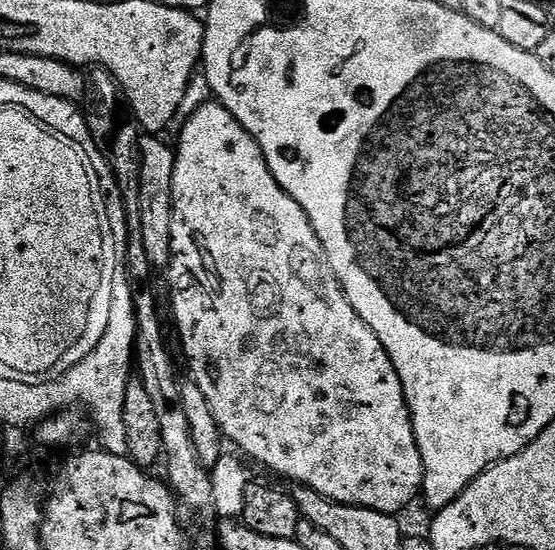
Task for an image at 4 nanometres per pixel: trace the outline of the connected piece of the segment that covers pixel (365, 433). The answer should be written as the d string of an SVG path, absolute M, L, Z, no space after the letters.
M208 102L204 106L200 106L200 110L196 110L196 114L192 114L181 125L182 133L178 136L178 144L176 143L176 151L174 153L174 173L172 174L172 186L170 187L170 203L172 205L172 215L170 218L170 263L168 265L168 273L170 272L170 296L174 299L174 324L178 327L178 336L182 339L182 352L186 355L186 364L190 367L189 374L192 381L200 386L201 393L208 400L208 406L211 407L212 414L215 416L216 422L219 424L223 437L227 441L230 440L235 444L237 451L243 457L255 460L258 464L263 464L266 468L271 468L274 472L279 472L282 476L287 476L290 480L295 480L295 485L311 488L316 490L324 498L335 500L341 504L351 504L357 508L371 508L372 510L380 510L391 514L401 513L401 508L406 508L417 497L422 490L422 475L424 474L424 466L420 458L420 450L416 442L416 434L412 426L412 418L410 411L406 405L404 398L404 386L400 382L400 374L396 374L396 366L392 366L392 358L388 358L388 354L384 350L384 346L380 342L380 338L376 338L376 334L368 326L368 322L364 322L364 318L360 318L360 314L356 314L356 310L352 310L352 302L348 302L348 298L344 294L344 290L340 286L340 282L336 278L336 274L330 269L329 262L326 261L326 251L320 242L320 238L316 234L316 230L312 226L312 222L308 218L308 214L304 214L304 210L300 206L300 202L296 202L289 194L280 186L280 182L276 182L276 178L272 174L272 170L268 168L268 162L260 146L252 138L252 134L248 134L240 126L240 122L232 113L229 112L222 104L217 102Z

